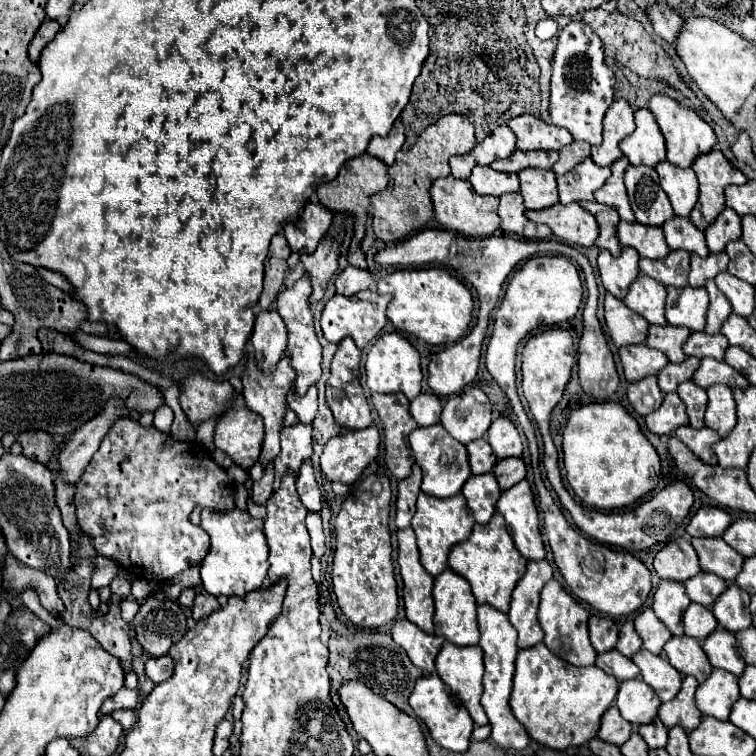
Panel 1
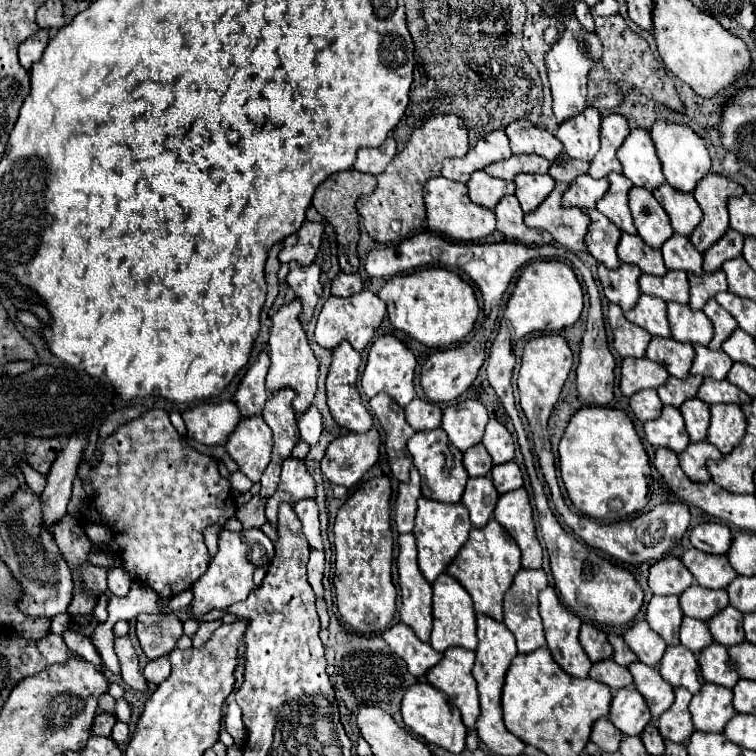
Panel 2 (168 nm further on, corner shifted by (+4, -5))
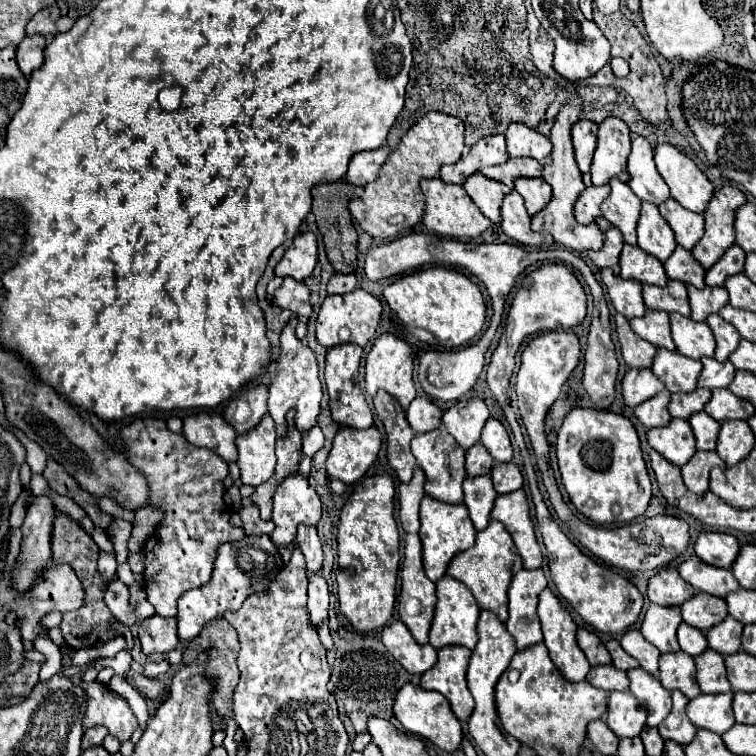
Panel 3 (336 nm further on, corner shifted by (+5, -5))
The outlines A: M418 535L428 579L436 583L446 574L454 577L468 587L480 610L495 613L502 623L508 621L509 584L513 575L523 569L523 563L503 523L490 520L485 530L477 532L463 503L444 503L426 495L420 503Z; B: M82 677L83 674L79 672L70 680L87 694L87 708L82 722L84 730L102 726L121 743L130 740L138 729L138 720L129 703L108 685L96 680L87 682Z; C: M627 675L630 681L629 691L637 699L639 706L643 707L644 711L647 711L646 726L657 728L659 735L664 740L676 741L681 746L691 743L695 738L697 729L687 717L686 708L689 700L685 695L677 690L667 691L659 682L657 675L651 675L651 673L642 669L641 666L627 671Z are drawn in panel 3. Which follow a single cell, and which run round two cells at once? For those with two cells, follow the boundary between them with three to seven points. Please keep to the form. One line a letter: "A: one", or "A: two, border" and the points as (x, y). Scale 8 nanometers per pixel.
A: two, border (477, 532), (474, 543), (469, 548), (461, 550), (449, 562), (446, 573)
B: one
C: two, border (670, 691), (670, 711), (655, 727)

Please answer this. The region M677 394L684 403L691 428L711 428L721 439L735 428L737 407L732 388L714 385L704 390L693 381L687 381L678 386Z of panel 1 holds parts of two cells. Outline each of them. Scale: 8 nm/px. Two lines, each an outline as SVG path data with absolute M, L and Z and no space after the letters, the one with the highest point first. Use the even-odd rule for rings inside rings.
M687 381L678 386L677 394L684 403L689 426L693 429L705 427L704 419L709 400L706 390L693 381Z
M714 385L706 389L708 404L705 427L711 428L720 438L726 438L737 424L737 407L733 389L726 385Z

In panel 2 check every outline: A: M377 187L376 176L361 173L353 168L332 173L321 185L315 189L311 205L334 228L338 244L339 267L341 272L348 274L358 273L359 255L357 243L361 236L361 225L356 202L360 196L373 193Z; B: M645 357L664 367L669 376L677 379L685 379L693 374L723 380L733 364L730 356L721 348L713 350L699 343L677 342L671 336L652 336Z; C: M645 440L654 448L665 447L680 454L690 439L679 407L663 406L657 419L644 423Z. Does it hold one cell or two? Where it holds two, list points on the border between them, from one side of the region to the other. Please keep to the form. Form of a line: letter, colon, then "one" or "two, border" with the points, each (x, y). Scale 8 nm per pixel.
A: one
B: two, border (693, 344), (694, 355), (690, 366), (691, 373)
C: one

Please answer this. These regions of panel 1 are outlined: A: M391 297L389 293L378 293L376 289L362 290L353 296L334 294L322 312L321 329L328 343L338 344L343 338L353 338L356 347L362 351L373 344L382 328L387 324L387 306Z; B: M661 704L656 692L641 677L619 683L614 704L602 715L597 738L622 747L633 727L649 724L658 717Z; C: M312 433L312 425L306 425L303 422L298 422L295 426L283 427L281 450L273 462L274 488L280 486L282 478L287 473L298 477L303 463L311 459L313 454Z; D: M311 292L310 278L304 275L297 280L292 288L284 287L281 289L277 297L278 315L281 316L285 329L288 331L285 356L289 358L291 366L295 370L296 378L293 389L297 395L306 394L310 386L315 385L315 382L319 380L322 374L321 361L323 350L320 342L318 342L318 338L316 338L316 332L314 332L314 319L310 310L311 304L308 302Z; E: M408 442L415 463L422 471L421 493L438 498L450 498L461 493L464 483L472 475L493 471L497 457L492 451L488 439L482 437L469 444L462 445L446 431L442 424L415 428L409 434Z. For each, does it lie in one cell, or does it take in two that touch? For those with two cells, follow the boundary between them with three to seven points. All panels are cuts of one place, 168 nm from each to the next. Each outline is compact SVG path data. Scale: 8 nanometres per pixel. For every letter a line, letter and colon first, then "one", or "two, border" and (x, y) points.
A: one
B: two, border (614, 703), (619, 713), (633, 726)
C: one
D: one
E: two, border (465, 444), (469, 468), (472, 474)

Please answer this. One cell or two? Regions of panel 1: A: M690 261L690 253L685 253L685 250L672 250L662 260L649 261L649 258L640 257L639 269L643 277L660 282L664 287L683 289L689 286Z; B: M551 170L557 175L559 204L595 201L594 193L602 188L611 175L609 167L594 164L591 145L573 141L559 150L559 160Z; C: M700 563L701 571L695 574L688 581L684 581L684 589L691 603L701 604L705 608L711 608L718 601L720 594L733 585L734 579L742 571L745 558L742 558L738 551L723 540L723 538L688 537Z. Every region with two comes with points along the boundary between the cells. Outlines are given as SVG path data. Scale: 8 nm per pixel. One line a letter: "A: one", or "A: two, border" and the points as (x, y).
A: one
B: two, border (590, 157), (584, 158), (572, 169), (557, 176)
C: two, border (701, 571), (715, 573), (729, 584)

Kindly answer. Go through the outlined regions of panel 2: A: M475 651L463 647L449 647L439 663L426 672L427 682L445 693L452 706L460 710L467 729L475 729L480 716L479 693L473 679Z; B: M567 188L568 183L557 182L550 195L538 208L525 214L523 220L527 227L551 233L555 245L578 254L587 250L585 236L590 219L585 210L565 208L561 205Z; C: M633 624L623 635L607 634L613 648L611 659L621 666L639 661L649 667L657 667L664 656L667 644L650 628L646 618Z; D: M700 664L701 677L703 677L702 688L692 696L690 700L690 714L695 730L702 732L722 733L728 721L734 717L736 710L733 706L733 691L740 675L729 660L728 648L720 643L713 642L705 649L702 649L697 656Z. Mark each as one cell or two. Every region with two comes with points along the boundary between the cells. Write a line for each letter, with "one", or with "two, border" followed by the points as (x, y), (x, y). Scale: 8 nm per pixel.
A: one
B: one
C: two, border (623, 635), (622, 638), (625, 644), (639, 660)
D: two, border (703, 682), (713, 682), (731, 689)

